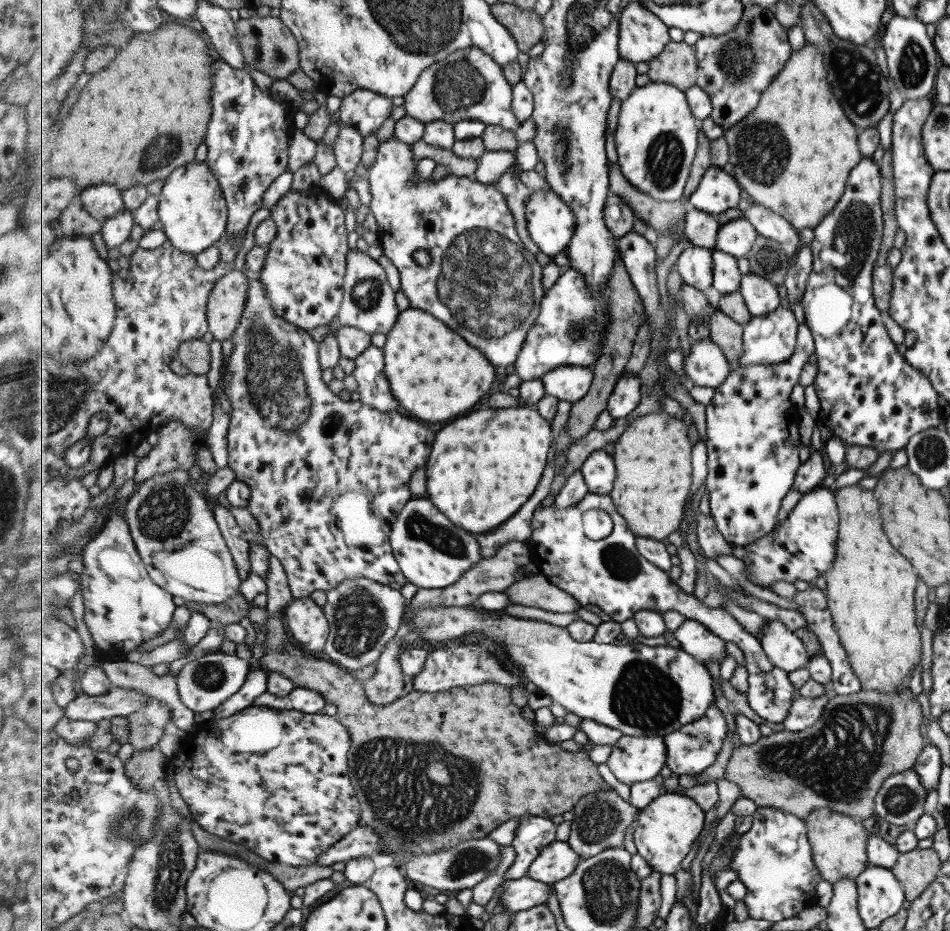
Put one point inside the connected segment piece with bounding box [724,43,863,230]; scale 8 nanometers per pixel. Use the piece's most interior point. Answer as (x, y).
(793, 154)

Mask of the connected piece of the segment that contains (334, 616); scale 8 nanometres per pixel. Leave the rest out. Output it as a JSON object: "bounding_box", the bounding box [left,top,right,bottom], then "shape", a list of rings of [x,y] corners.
{"bounding_box":[323,578,407,673],"shape":[[[369,578],[345,580],[328,592],[327,604],[323,607],[331,626],[323,657],[333,660],[353,673],[369,664],[375,664],[383,647],[397,635],[405,618],[407,598],[399,590]]]}

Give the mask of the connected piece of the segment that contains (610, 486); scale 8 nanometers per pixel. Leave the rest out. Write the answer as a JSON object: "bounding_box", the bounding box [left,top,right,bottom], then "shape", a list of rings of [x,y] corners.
{"bounding_box":[581,450,618,495],"shape":[[[596,450],[581,468],[590,486],[590,494],[611,495],[618,479],[618,468],[614,456],[606,450]]]}

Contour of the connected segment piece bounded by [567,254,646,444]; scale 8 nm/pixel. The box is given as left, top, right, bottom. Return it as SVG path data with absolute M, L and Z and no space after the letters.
M619 254L615 260L615 268L610 276L611 294L609 300L609 311L611 311L611 323L607 326L607 338L605 338L605 346L603 353L599 356L598 362L594 365L593 371L595 380L591 390L579 401L571 404L567 424L567 434L571 438L571 444L575 440L587 436L595 429L594 424L597 423L599 415L603 411L608 410L608 403L618 384L619 379L627 370L627 363L631 360L634 344L639 334L639 328L645 318L646 306L644 305L638 288L627 272L626 264L623 262L622 256Z

